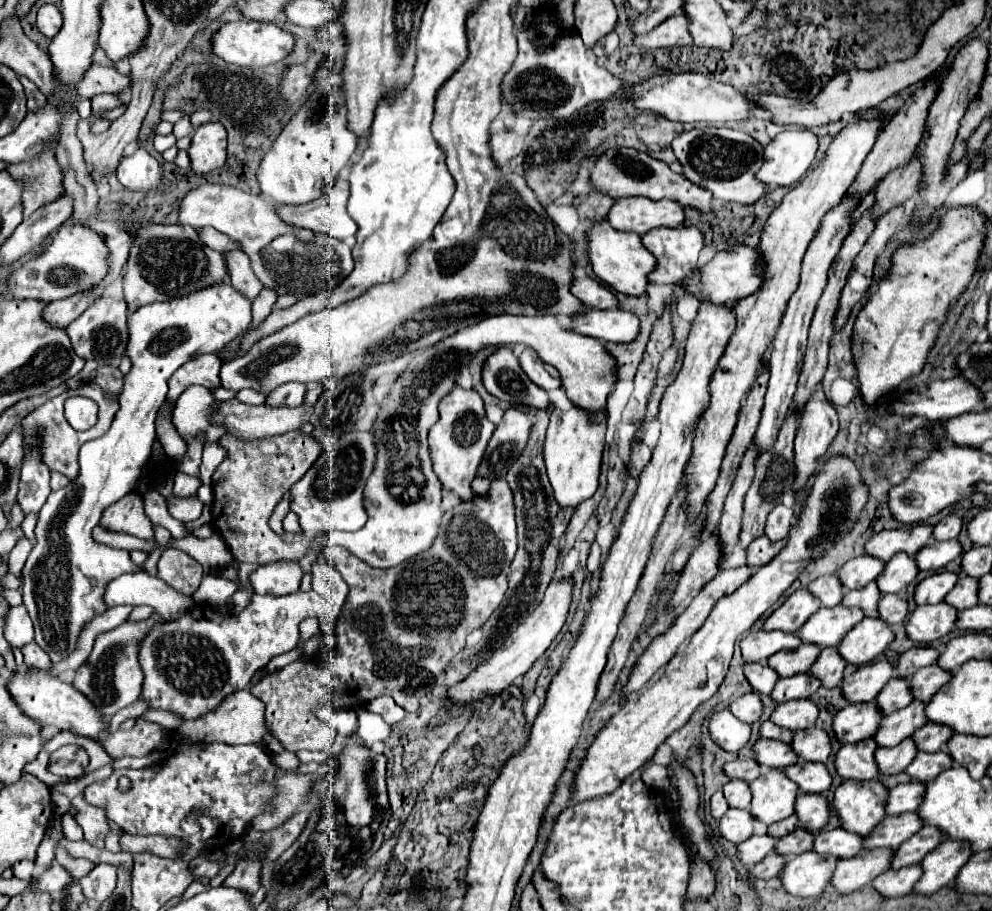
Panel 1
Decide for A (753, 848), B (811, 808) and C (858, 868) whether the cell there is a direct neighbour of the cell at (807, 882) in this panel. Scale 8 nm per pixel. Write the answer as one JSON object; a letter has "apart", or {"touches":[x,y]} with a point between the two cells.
{"A":"apart","B":"apart","C":{"touches":[832,872]}}

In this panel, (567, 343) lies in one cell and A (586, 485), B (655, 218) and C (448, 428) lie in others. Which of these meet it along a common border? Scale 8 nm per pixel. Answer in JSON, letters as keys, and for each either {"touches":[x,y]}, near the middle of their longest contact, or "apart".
{"A":{"touches":[588,413]},"B":"apart","C":{"touches":[427,437]}}

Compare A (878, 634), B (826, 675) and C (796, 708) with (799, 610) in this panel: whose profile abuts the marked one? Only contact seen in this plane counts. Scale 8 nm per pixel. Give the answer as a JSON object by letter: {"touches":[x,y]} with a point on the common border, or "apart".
{"A":"apart","B":"apart","C":"apart"}

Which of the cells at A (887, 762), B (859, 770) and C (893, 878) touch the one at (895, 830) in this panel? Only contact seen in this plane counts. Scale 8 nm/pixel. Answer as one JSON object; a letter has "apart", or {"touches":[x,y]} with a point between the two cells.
{"A":"apart","B":"apart","C":"apart"}

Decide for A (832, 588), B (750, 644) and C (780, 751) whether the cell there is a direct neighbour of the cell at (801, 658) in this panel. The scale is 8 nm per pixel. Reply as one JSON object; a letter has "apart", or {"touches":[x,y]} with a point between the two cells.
{"A":"apart","B":{"touches":[784,649]},"C":"apart"}

